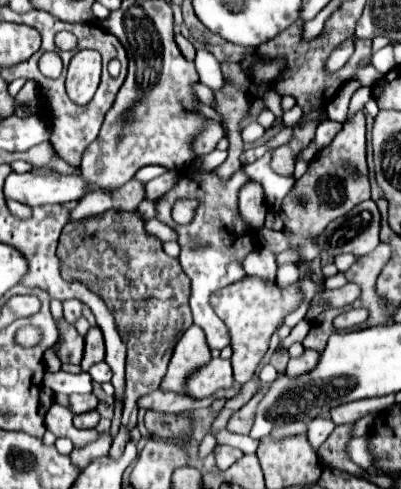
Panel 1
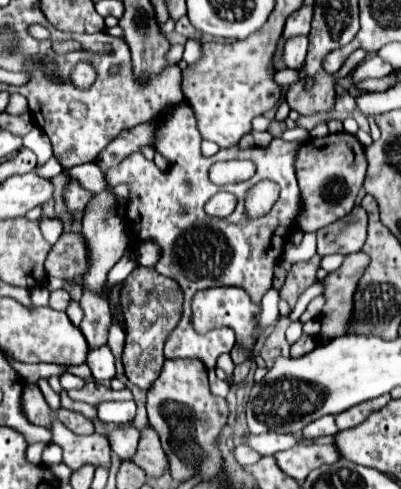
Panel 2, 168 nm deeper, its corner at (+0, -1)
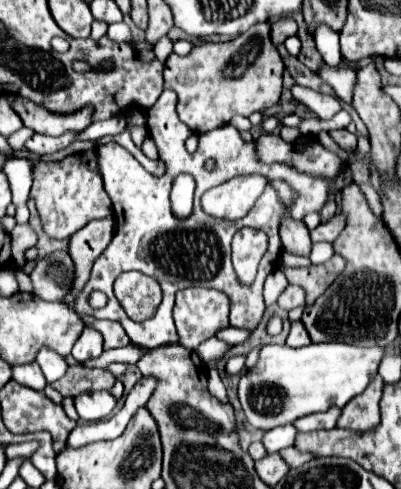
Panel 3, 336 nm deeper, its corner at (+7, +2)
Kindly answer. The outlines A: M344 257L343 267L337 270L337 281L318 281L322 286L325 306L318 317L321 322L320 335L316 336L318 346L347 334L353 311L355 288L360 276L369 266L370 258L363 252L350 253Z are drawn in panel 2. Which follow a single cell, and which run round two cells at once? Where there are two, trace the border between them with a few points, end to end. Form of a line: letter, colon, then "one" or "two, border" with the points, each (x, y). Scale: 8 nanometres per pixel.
A: one

